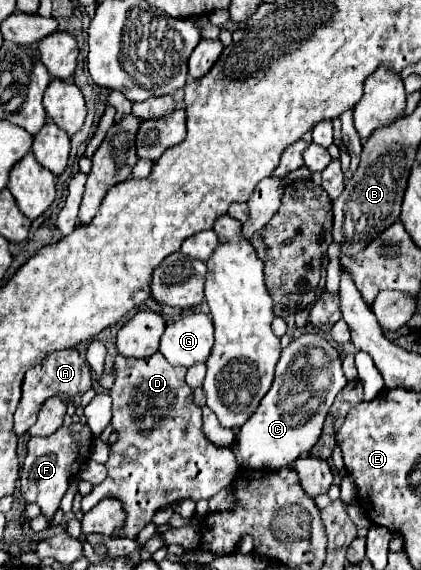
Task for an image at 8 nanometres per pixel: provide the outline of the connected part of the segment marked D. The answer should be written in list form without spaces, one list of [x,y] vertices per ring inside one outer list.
[[[160,352],[146,360],[126,360],[124,356],[116,356],[114,360],[116,380],[110,390],[112,396],[112,428],[116,430],[118,438],[110,446],[110,458],[106,462],[108,478],[94,486],[94,490],[84,496],[81,502],[81,511],[88,512],[102,498],[116,498],[122,502],[122,508],[126,512],[124,526],[114,532],[118,538],[130,538],[134,540],[138,532],[150,524],[152,516],[166,508],[168,504],[174,504],[178,500],[190,498],[194,502],[198,500],[210,500],[214,494],[230,486],[238,474],[238,464],[234,460],[234,454],[230,448],[216,448],[202,432],[202,410],[194,404],[192,388],[186,384],[186,368],[172,366]]]

